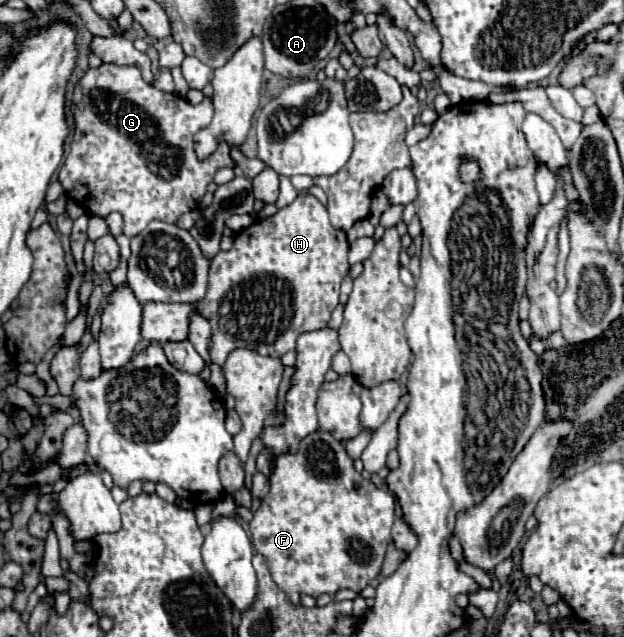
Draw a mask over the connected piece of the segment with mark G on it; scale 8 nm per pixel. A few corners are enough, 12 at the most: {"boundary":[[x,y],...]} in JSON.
{"boundary":[[135,66],[91,68],[73,92],[59,172],[125,236],[177,224],[229,144],[199,160],[193,106]]}

